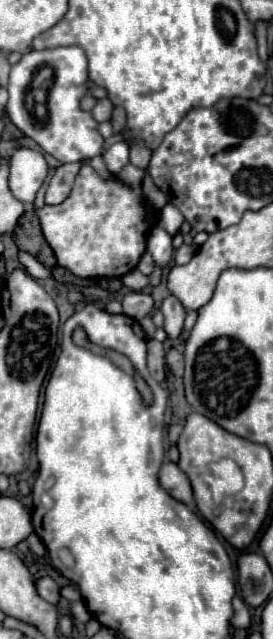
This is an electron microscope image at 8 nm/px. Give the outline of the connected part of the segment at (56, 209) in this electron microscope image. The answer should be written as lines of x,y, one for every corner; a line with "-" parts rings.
85,159
83,165
81,165
81,171
77,173
71,195
61,205
39,209
37,217
41,221
43,235
45,235
47,243
51,245
51,249
57,257
57,263
61,267
69,269
73,275
83,277
83,279
85,277
115,277
115,279
121,279
123,275
127,275
129,271
133,271
137,267
141,255
145,253
147,237
149,237
151,229
157,225
159,215
153,213
153,209
145,203
145,195
141,191
141,185
129,187
117,177
103,179
89,165
89,159

